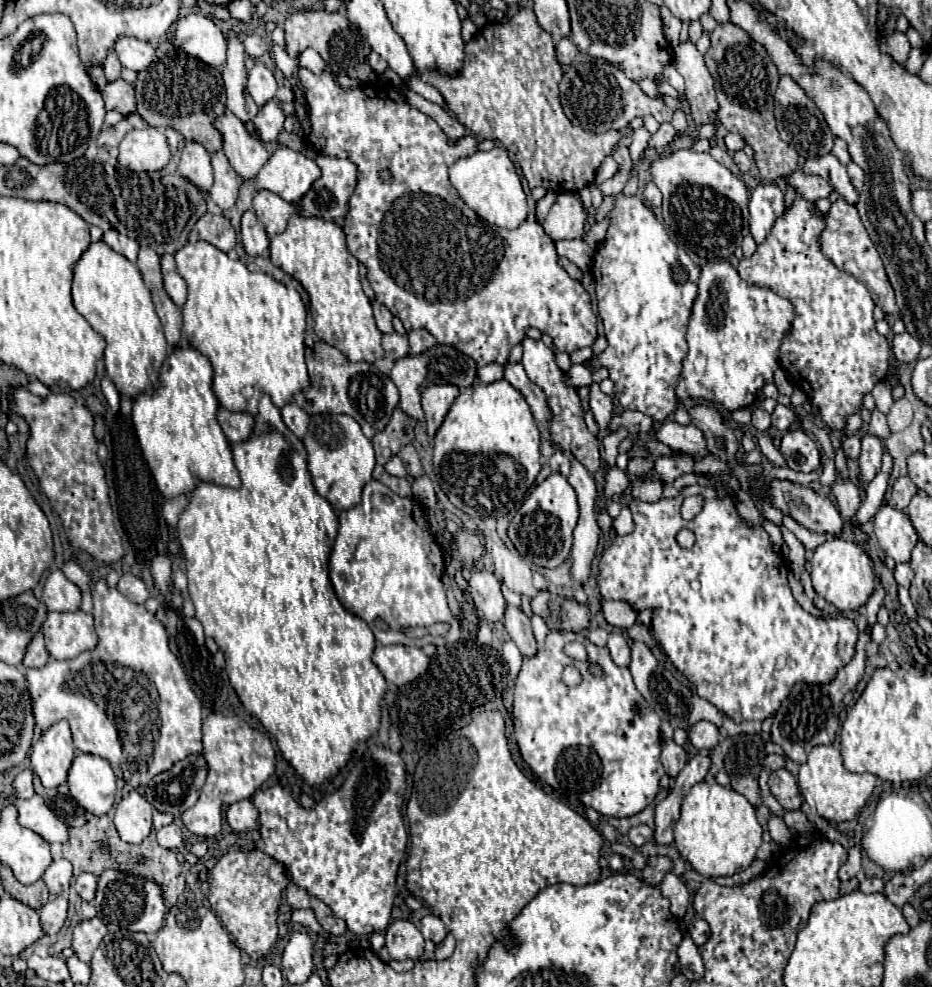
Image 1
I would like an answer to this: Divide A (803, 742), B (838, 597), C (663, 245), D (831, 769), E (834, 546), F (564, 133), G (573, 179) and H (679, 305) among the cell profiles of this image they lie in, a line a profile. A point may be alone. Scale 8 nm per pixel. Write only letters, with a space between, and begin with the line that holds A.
A
B E
C H
D
F G

